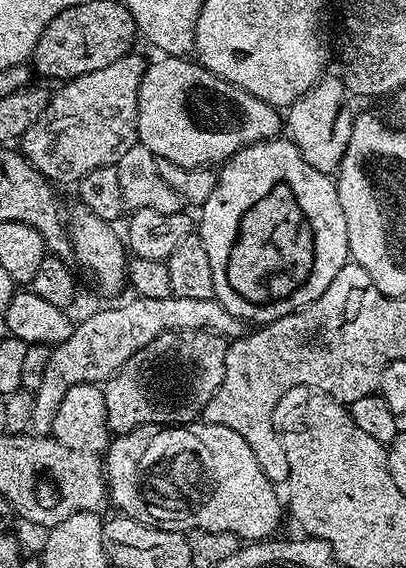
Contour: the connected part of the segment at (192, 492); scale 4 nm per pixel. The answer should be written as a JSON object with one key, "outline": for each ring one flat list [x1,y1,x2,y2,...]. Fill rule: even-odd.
{"outline":[[197,420,187,424,165,426,163,428,152,428,147,432,132,430,128,434,117,434,108,443,108,449,102,458,104,477,108,484,108,496,111,505,117,506,119,513,125,518,133,518,136,522,147,522,150,526,159,526,161,530,178,530,187,532,190,530,205,530,206,532,230,532,241,540,268,540,280,526,280,510,282,514,282,498,276,495,277,487,262,472,254,452,250,452,250,444,225,426,219,426,213,422]]}

